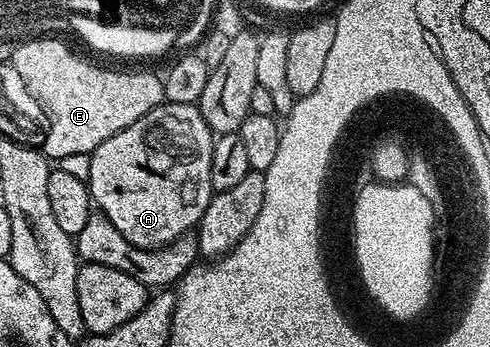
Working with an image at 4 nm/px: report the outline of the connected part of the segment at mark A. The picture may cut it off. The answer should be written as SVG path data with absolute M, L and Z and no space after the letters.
M198 104L157 105L149 114L137 118L125 130L105 138L101 146L90 153L90 167L87 183L91 190L94 207L104 212L121 230L121 234L134 248L154 250L171 244L179 236L188 235L205 214L213 195L209 182L209 162L213 158L215 136L205 118L199 113Z

